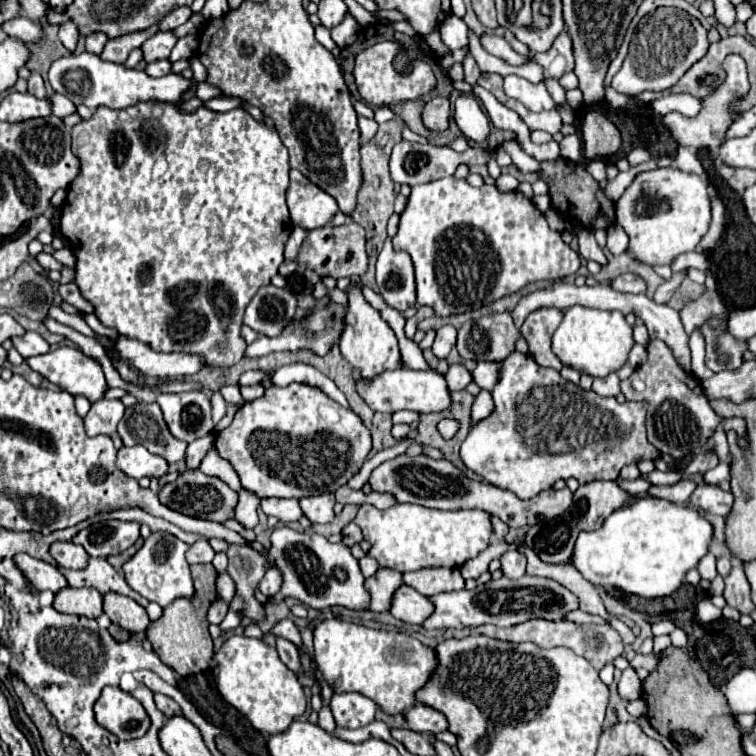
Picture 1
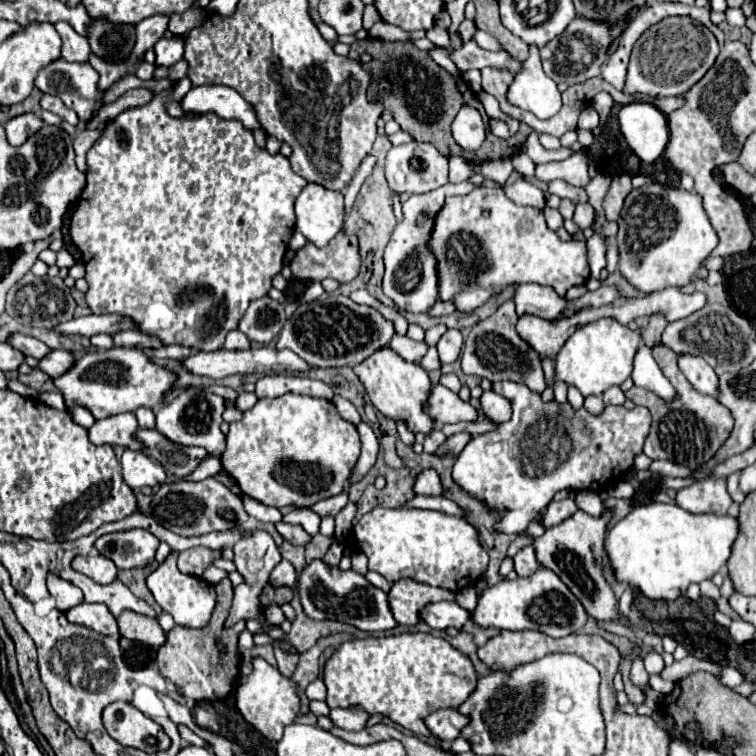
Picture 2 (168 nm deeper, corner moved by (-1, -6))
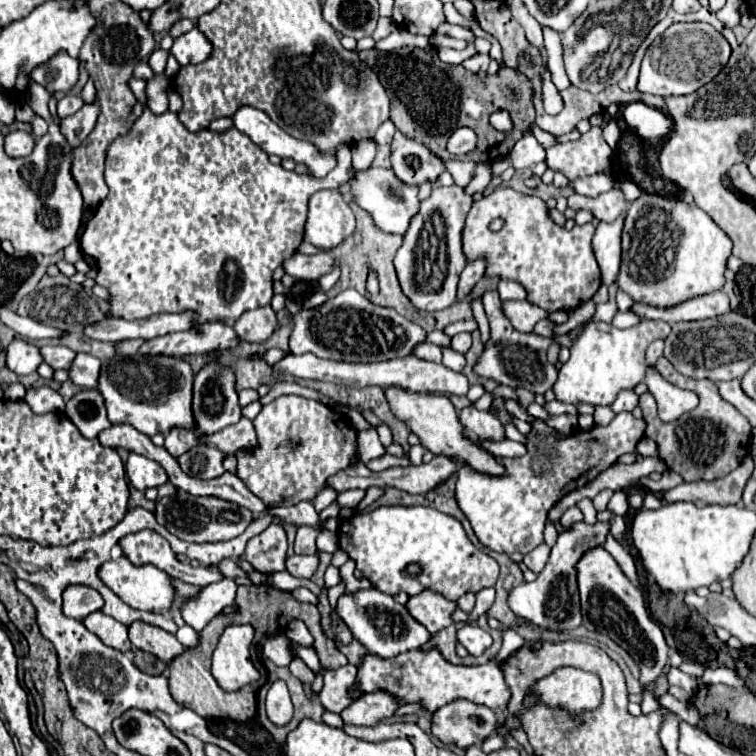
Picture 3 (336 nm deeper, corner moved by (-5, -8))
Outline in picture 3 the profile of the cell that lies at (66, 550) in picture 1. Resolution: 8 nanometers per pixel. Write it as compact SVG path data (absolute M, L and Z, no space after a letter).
M120 557L116 561L106 561L98 569L98 575L106 587L110 587L124 603L128 603L134 609L154 611L154 613L166 613L170 609L172 595L174 595L174 589L170 585L170 577L152 565L134 567L126 557Z

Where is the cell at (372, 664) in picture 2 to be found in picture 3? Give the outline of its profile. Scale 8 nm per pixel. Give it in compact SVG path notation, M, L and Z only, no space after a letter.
M438 647L406 651L404 655L396 655L396 659L380 659L378 655L366 653L362 657L362 663L358 665L354 689L360 693L386 691L396 699L398 705L420 703L422 709L428 713L434 713L442 705L452 703L456 699L468 699L472 703L480 703L500 711L506 707L510 699L510 691L504 683L502 671L496 661L490 661L486 665L472 665L472 667L452 665L450 661L444 659Z

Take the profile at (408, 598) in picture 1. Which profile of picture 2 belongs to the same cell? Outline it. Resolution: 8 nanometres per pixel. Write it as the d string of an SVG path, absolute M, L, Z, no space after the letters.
M440 601L426 605L424 609L424 623L428 623L432 629L448 629L456 627L458 631L468 621L470 613L462 609L456 601Z

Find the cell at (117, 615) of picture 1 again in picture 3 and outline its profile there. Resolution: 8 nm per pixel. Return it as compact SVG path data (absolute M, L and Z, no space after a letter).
M136 621L128 627L128 637L136 649L148 651L158 659L162 659L164 663L170 663L184 651L184 645L172 633L142 621Z

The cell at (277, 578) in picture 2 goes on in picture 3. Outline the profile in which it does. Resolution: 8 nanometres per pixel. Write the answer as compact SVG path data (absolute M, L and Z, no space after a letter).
M292 555L286 559L286 571L300 579L310 579L318 567L318 555Z

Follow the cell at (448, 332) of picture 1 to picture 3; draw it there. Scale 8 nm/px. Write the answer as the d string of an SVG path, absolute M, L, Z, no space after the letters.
M458 333L458 335L454 335L452 337L452 349L454 351L458 351L458 353L466 353L468 349L470 349L470 345L472 345L472 337L470 337L470 333Z

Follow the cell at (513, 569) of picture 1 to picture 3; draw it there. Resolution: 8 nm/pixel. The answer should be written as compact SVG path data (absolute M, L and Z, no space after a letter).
M538 545L536 549L532 549L528 555L524 555L524 565L532 571L532 573L540 573L548 561L550 555L550 547L548 545Z

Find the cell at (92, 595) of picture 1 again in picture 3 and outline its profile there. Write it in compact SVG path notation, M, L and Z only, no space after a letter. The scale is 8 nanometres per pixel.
M94 611L84 621L84 627L98 635L106 645L118 649L118 651L130 651L130 639L128 639L128 627L118 623L116 619L104 615L102 611Z

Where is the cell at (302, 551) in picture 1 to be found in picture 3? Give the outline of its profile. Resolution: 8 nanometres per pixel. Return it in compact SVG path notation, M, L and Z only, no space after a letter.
M362 589L352 595L344 593L338 599L336 613L358 641L380 657L394 657L410 649L420 649L430 639L430 633L410 617L406 607L396 603L390 595L384 595L380 589Z

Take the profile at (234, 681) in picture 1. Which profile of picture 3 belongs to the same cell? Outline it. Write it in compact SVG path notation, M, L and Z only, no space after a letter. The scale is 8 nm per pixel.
M282 679L274 681L270 685L270 689L268 689L268 695L266 695L266 715L278 727L286 725L292 719L292 701L290 701L288 687L286 687L286 683Z

